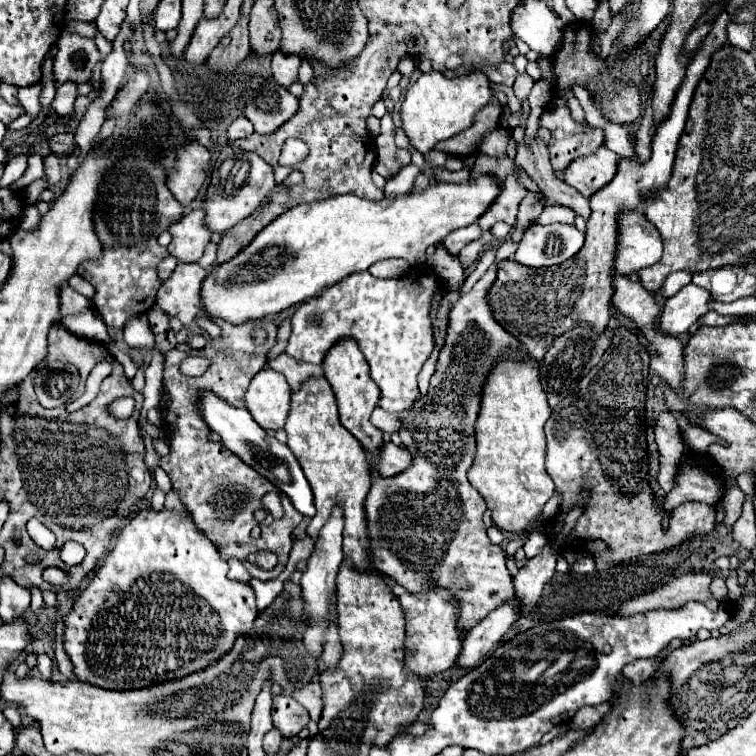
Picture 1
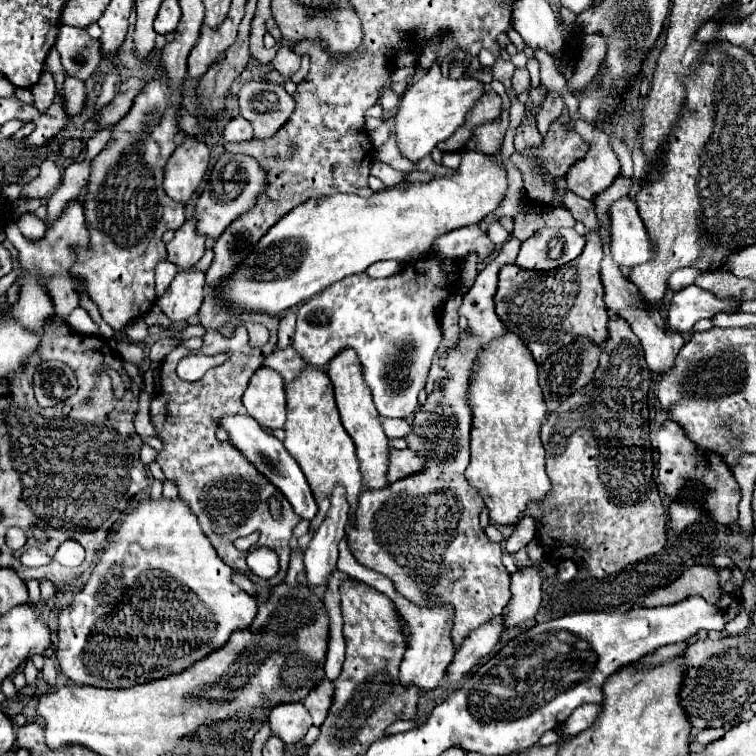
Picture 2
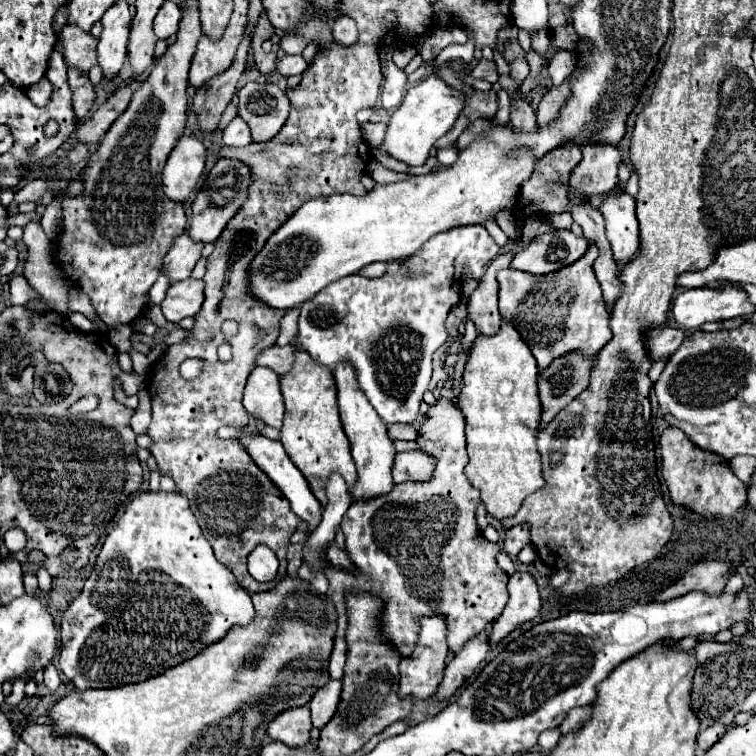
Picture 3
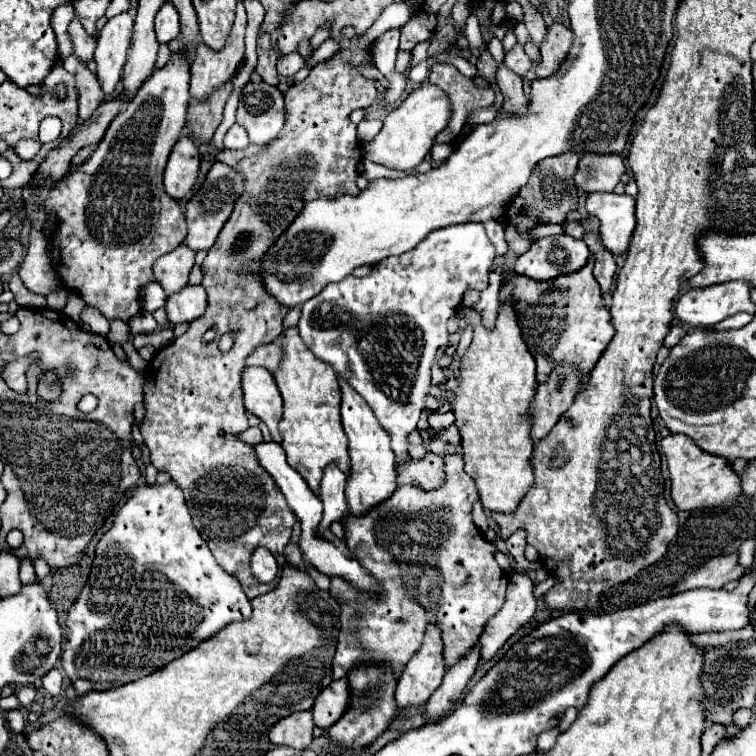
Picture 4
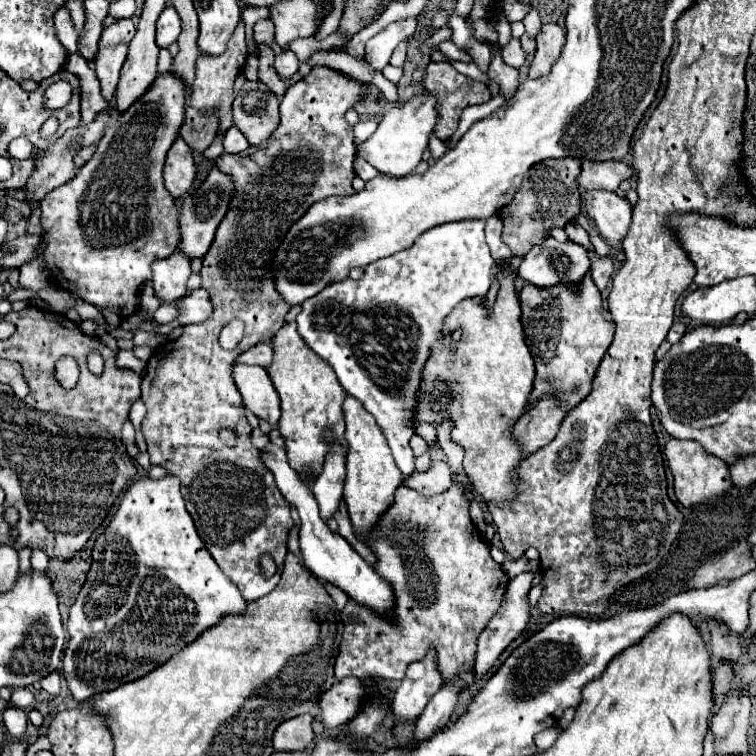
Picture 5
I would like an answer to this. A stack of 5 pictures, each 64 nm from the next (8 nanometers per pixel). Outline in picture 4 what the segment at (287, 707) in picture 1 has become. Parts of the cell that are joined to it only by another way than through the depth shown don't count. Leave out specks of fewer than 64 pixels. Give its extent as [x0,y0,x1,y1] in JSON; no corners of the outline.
[270,712,312,748]

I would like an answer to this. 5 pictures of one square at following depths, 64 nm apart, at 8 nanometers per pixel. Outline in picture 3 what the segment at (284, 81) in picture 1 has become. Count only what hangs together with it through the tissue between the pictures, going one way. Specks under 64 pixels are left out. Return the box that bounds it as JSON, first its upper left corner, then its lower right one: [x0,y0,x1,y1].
[278,56,308,76]

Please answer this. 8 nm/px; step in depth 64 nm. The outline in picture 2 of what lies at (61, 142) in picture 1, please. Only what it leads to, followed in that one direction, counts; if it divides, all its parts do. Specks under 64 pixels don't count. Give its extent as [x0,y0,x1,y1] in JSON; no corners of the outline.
[62,140,86,160]

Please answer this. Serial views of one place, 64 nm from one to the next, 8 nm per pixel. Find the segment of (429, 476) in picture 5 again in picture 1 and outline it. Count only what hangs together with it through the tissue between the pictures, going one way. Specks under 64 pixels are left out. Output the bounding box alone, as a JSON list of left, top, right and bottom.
[376,442,412,478]

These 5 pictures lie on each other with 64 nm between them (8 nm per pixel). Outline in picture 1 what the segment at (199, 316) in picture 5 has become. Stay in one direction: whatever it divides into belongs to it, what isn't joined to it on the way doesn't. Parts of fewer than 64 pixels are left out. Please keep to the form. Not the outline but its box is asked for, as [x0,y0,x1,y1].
[156,264,208,326]

